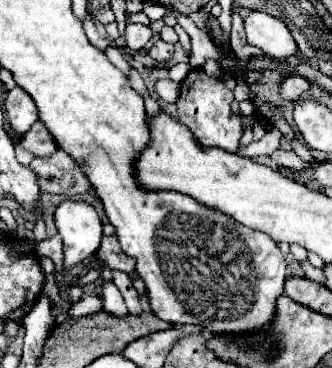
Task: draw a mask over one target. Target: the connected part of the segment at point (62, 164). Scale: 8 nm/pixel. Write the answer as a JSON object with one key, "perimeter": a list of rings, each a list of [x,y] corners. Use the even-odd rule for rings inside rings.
{"perimeter":[[[61,148],[53,156],[35,158],[31,170],[37,174],[39,188],[45,194],[77,196],[93,190],[93,184],[87,180],[79,162]]]}

